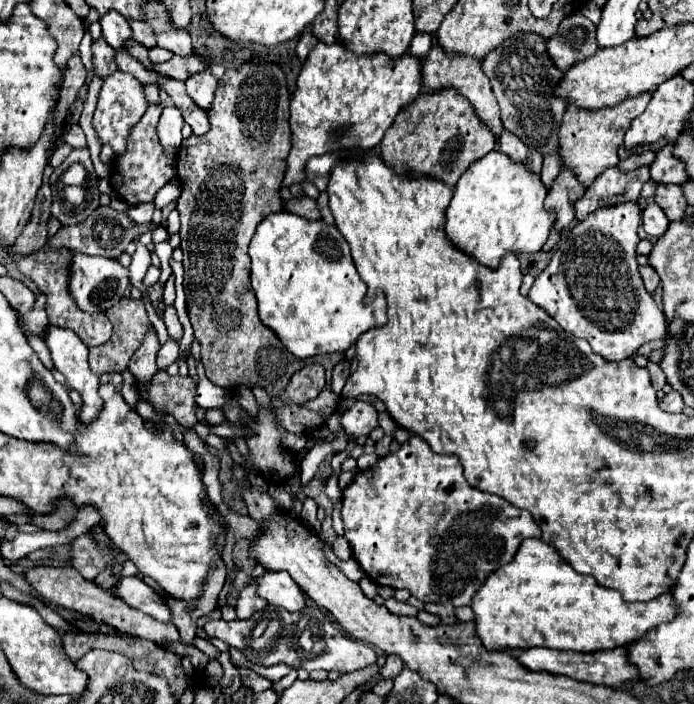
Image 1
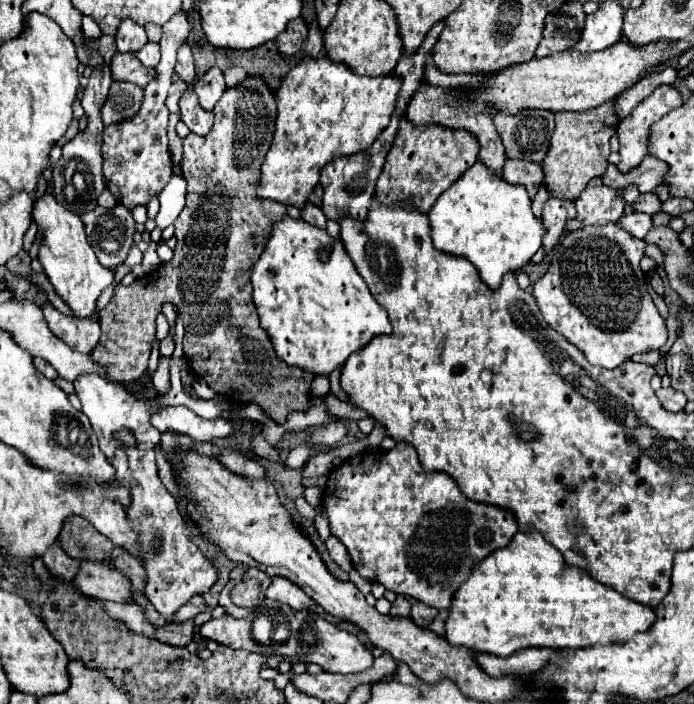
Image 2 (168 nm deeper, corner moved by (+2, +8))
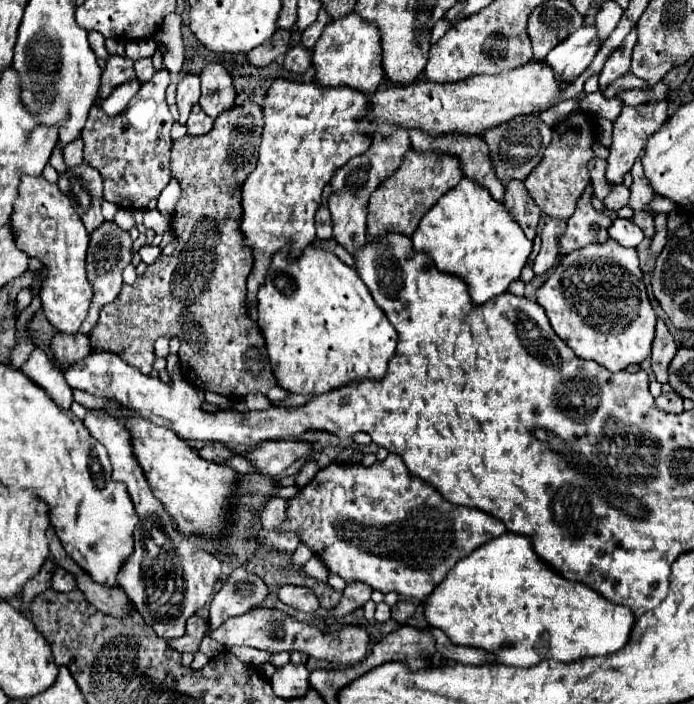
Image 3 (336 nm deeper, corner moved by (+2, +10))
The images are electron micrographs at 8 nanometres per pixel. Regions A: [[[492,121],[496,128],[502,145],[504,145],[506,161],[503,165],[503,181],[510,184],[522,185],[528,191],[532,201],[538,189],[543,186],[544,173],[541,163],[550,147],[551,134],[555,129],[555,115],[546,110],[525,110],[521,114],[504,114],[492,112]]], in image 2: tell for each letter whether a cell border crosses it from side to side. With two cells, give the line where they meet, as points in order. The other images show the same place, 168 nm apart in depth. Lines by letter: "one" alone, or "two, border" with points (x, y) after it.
A: two, border (506, 159), (521, 158), (540, 164)

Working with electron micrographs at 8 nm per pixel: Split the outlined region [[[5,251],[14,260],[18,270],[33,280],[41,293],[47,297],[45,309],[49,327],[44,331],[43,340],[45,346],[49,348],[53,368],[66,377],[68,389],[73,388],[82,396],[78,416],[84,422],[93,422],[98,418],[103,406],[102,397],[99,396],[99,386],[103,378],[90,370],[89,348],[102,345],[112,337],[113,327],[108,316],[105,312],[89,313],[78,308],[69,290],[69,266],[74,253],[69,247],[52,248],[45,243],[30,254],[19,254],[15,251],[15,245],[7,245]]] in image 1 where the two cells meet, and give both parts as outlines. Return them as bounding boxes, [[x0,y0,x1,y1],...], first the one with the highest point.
[[5,243,113,348],[43,325,103,423]]

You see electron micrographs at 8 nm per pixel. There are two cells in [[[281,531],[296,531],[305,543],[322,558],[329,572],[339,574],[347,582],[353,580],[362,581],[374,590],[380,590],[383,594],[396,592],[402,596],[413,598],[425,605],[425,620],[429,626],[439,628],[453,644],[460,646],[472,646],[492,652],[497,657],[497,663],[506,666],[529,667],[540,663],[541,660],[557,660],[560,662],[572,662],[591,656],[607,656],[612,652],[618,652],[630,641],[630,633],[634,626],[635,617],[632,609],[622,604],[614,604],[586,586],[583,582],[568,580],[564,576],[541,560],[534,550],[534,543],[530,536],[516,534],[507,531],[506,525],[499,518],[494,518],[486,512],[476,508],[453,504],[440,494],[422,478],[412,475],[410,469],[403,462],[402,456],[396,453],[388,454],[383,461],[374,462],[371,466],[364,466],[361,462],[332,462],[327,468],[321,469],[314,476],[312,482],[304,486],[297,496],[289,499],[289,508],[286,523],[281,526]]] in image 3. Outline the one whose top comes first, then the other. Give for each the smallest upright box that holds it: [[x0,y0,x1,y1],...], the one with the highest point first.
[[281,453,507,604],[424,531,637,668]]

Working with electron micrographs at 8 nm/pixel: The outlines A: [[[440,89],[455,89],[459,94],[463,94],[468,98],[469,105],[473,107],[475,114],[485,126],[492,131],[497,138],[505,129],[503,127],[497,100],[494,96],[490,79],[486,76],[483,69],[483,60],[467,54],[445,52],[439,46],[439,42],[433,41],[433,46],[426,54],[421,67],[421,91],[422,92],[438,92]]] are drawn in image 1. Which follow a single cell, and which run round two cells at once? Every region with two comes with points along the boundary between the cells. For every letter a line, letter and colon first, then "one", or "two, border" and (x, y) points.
A: one

